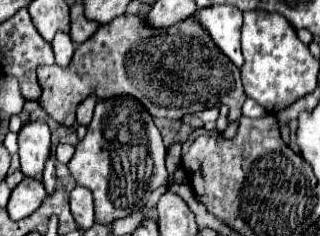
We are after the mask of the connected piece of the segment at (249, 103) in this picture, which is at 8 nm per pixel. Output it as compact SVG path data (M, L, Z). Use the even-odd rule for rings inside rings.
M246 99L244 107L242 107L242 115L252 119L258 119L258 117L264 117L266 115L266 109L262 109L258 103L252 99Z

